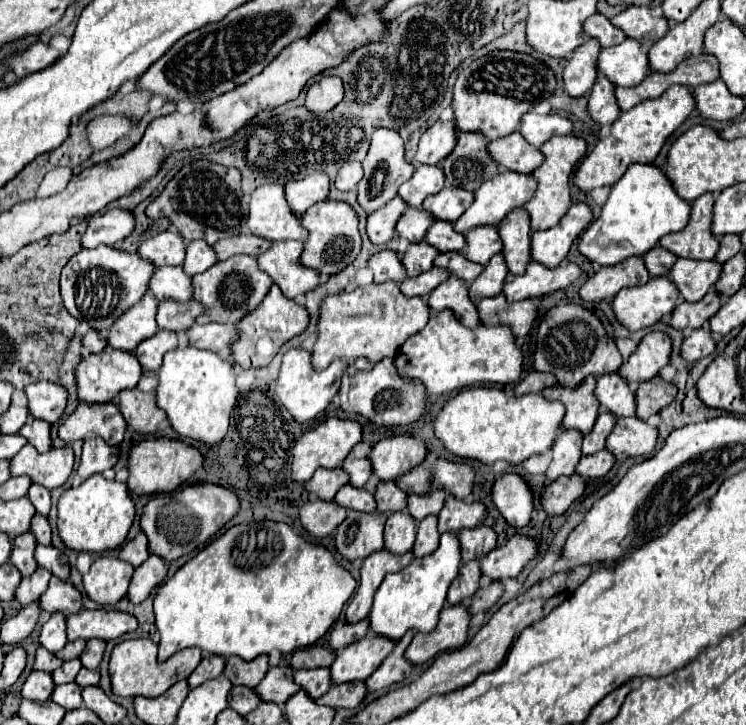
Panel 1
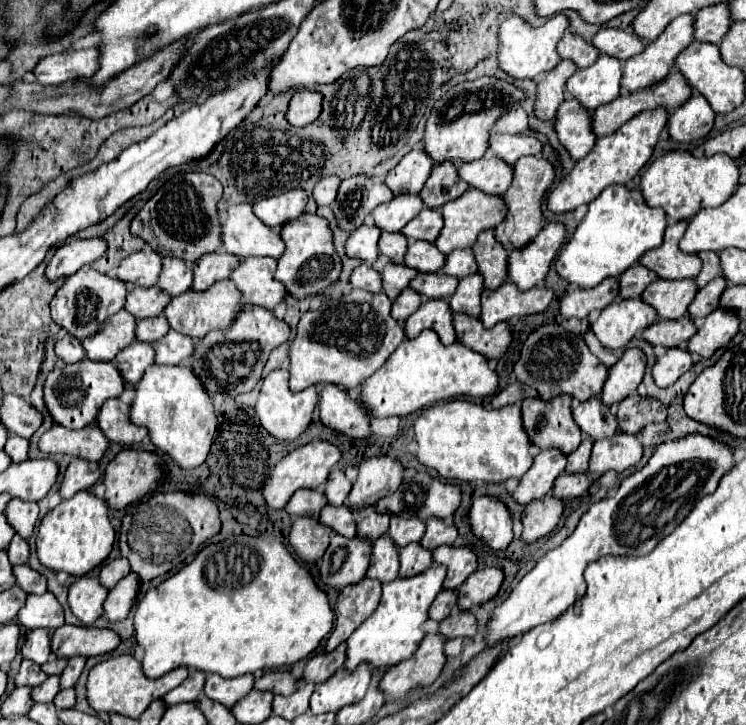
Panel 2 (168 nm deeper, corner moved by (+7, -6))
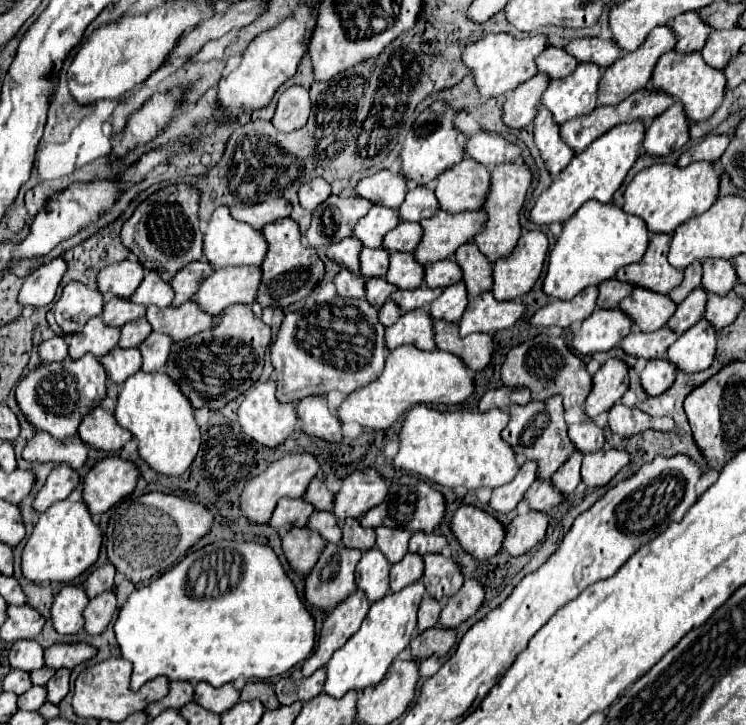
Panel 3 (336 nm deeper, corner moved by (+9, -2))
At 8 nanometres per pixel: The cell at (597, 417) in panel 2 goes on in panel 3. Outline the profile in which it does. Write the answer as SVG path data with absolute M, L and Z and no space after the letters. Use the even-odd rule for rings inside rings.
M589 416L581 420L579 424L569 426L569 438L581 452L591 452L599 450L605 446L605 432L601 426L597 426Z

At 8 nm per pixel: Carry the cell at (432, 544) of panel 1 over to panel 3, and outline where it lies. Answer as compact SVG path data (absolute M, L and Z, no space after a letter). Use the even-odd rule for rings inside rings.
M407 552L403 560L391 566L391 590L397 592L409 586L411 582L417 582L421 574L423 574L423 558L419 554Z

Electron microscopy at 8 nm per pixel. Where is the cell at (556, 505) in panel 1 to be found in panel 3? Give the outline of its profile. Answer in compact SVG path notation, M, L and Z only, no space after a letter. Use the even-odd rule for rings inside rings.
M529 510L527 514L519 514L505 528L507 530L507 538L503 542L503 548L511 556L525 554L537 542L543 540L547 526L549 526L549 516L539 512L539 510Z

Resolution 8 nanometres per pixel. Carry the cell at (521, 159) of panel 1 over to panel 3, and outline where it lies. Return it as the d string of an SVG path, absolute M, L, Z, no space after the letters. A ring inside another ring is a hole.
M465 158L437 176L435 194L447 212L477 210L485 204L491 188L491 170L473 158Z

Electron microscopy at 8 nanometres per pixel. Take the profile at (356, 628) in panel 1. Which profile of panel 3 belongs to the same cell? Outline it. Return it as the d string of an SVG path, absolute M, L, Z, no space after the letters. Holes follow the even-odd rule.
M319 668L315 674L311 674L307 678L303 676L299 680L295 680L291 676L285 676L275 684L277 698L279 698L281 704L293 704L297 700L307 702L307 700L311 700L311 698L315 698L317 694L323 692L325 678L327 678L325 668Z

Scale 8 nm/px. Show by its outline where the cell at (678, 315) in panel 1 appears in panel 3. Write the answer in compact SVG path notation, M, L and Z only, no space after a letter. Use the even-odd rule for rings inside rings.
M665 326L665 330L657 332L641 332L637 328L631 330L631 334L619 344L627 354L633 354L637 358L665 358L667 348L677 340L677 334Z

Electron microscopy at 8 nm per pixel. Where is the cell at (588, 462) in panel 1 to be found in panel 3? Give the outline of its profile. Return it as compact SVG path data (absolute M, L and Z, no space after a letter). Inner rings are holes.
M551 480L533 482L533 486L527 490L525 498L529 500L533 510L541 510L541 512L549 512L553 506L557 506L565 500L565 496L551 484Z

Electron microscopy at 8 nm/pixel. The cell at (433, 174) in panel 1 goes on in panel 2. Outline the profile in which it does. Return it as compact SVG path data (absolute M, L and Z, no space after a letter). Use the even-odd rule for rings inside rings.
M399 194L391 202L379 204L371 212L369 222L383 232L399 232L411 218L419 214L421 208L423 208L423 202L419 196Z

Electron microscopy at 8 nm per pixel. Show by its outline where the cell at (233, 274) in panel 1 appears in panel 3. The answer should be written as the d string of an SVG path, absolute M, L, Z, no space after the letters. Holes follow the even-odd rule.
M185 302L181 306L167 306L167 308L157 308L149 306L147 308L147 320L151 322L155 332L169 334L173 340L185 340L197 332L209 330L213 326L215 316L203 312L197 302Z

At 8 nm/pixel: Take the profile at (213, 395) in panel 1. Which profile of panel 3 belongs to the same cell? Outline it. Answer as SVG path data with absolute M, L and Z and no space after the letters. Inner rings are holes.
M143 370L127 378L127 382L121 386L115 406L117 422L139 440L141 458L155 472L167 476L183 474L191 466L201 448L201 432L193 412L193 404L169 374L147 374Z

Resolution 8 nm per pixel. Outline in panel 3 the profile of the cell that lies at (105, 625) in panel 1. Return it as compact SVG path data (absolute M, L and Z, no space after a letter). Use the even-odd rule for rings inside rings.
M85 642L53 644L45 650L45 666L49 668L75 668L77 664L93 658L97 648Z

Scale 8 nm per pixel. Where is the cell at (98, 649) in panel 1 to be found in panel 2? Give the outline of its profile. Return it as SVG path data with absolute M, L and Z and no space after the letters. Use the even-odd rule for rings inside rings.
M81 656L71 658L69 664L67 664L67 668L61 672L61 684L59 684L59 688L61 688L61 690L73 688L75 682L77 682L77 678L79 678L81 672L83 672L83 666L85 666L85 658L81 658Z

